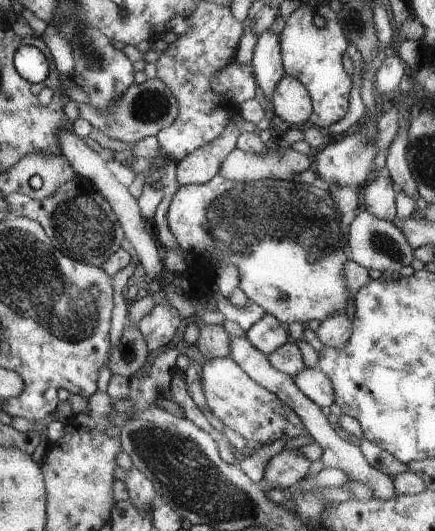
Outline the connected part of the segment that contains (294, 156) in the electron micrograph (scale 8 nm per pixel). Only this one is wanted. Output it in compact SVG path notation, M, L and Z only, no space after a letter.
M235 148L221 164L218 175L235 182L255 182L260 180L294 181L314 163L313 154L303 154L290 148L265 152L242 151Z

